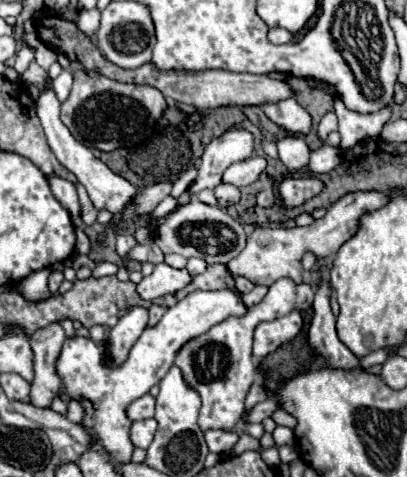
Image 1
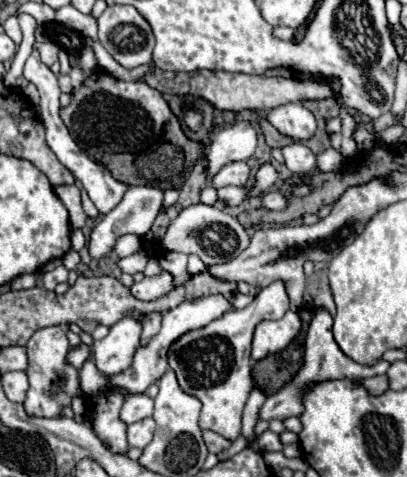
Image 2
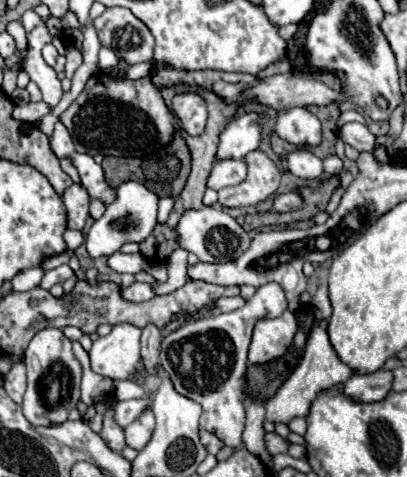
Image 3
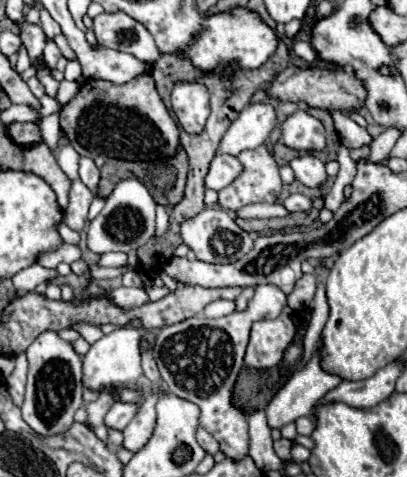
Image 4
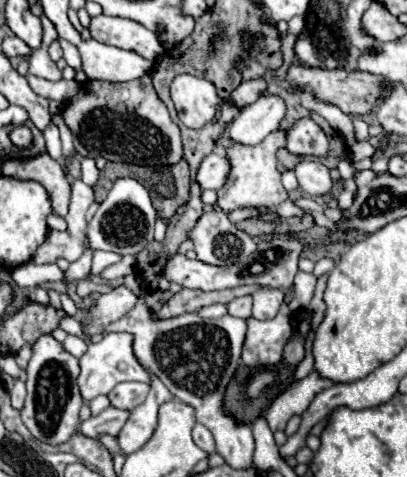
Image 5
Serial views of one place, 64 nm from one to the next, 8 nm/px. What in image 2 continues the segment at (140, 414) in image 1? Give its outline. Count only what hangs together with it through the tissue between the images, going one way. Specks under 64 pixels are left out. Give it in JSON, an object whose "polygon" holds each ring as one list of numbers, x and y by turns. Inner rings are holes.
{"polygon":[[136,394,136,396,130,396,126,398,124,406,122,406,122,412,120,412,120,418,126,422,126,424,132,424,132,422,138,422,142,418,148,418,152,416,152,406,154,406,154,400,146,394]]}

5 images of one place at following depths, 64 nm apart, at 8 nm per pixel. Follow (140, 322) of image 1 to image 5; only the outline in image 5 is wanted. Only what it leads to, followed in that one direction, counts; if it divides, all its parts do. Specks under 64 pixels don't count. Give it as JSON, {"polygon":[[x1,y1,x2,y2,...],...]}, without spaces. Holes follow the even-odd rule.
{"polygon":[[114,332,104,334,100,342,94,342,88,346,88,352,80,358,80,378,78,386,84,400,92,400,100,394,108,394,116,384,120,382,148,382,146,370,136,360,136,354,132,352,132,334,128,332]]}

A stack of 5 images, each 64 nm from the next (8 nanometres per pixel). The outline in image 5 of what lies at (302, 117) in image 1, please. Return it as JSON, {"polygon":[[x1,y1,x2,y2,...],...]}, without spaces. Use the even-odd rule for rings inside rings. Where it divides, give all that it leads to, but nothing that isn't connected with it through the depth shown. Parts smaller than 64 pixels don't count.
{"polygon":[[300,118,286,134,286,148,296,156,326,156,328,138,312,118]]}

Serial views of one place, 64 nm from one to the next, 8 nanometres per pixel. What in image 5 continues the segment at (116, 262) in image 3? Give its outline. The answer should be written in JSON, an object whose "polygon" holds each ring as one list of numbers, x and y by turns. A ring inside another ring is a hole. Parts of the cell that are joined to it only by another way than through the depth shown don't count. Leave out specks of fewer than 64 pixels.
{"polygon":[[102,250,94,252,94,260,92,260,92,276,100,274,106,266,112,266,112,264,116,264,116,262,120,262,120,260,122,260,122,256,116,254,116,252,102,252]]}

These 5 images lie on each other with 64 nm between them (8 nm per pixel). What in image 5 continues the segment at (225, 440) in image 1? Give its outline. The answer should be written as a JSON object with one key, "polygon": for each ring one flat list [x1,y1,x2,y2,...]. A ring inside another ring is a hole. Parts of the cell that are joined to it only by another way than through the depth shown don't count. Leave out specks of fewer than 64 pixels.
{"polygon":[[196,424,196,426,194,426,194,430,192,430,192,438,194,438,194,442,196,442,204,452,208,452,208,454,214,454,214,452,216,452,214,438,212,438,210,430,204,428,202,424]]}

